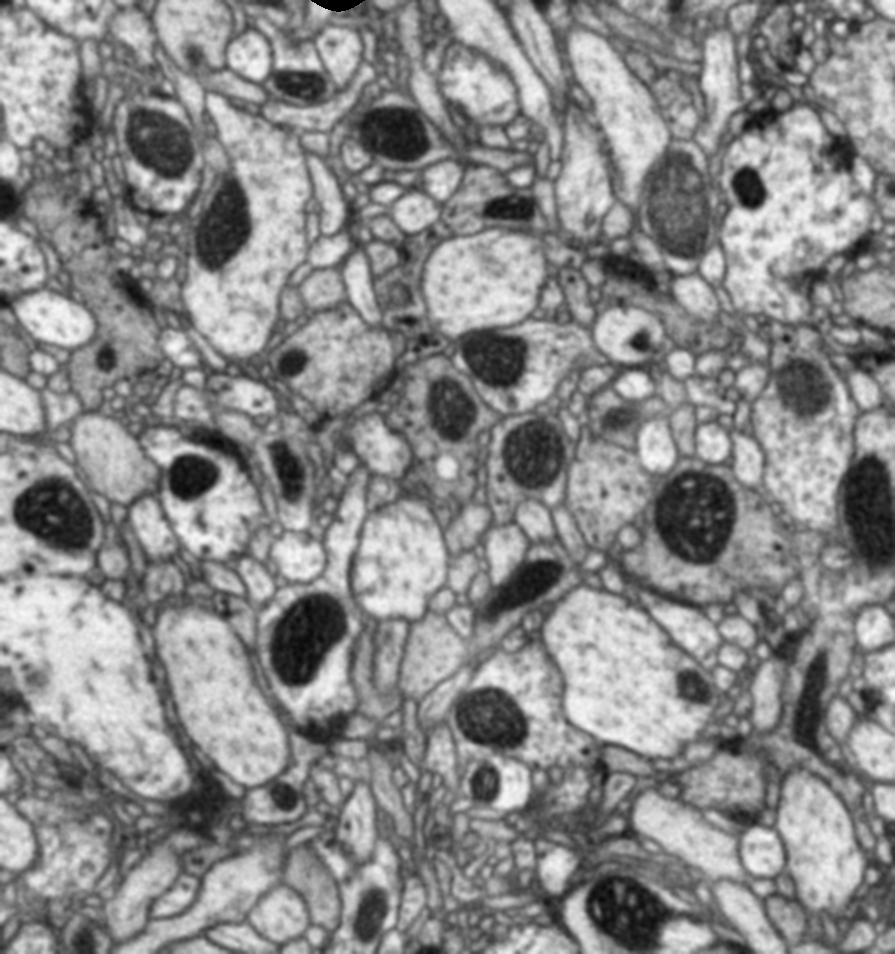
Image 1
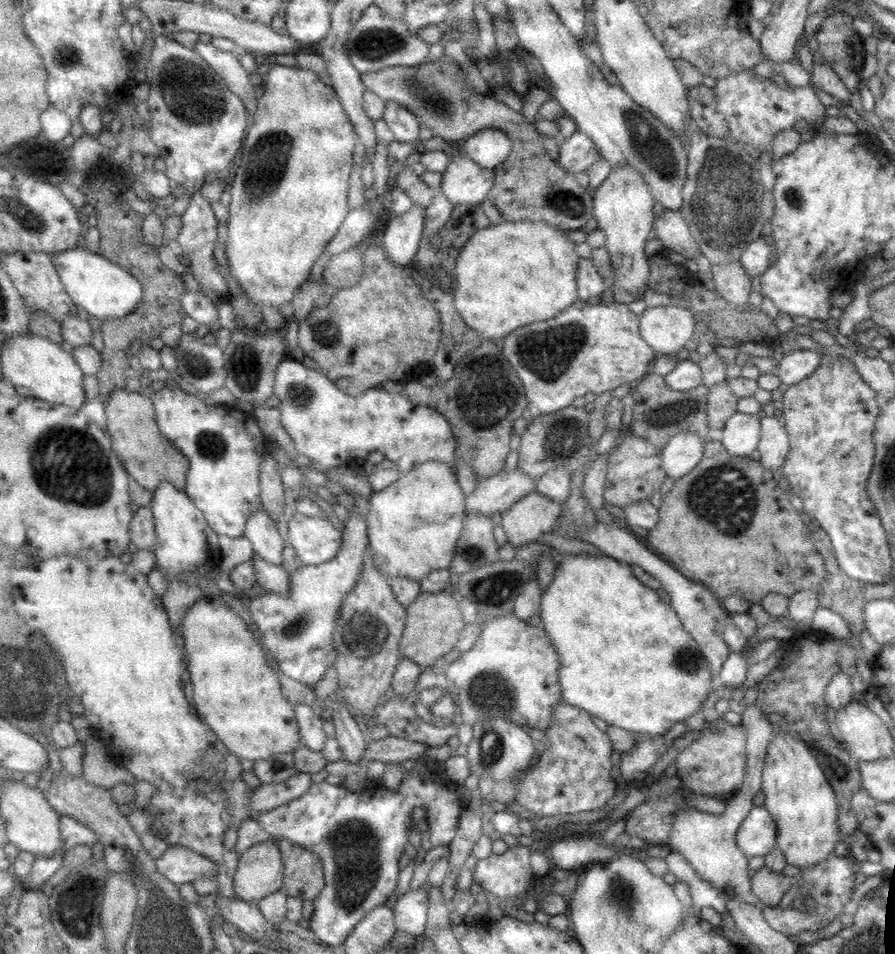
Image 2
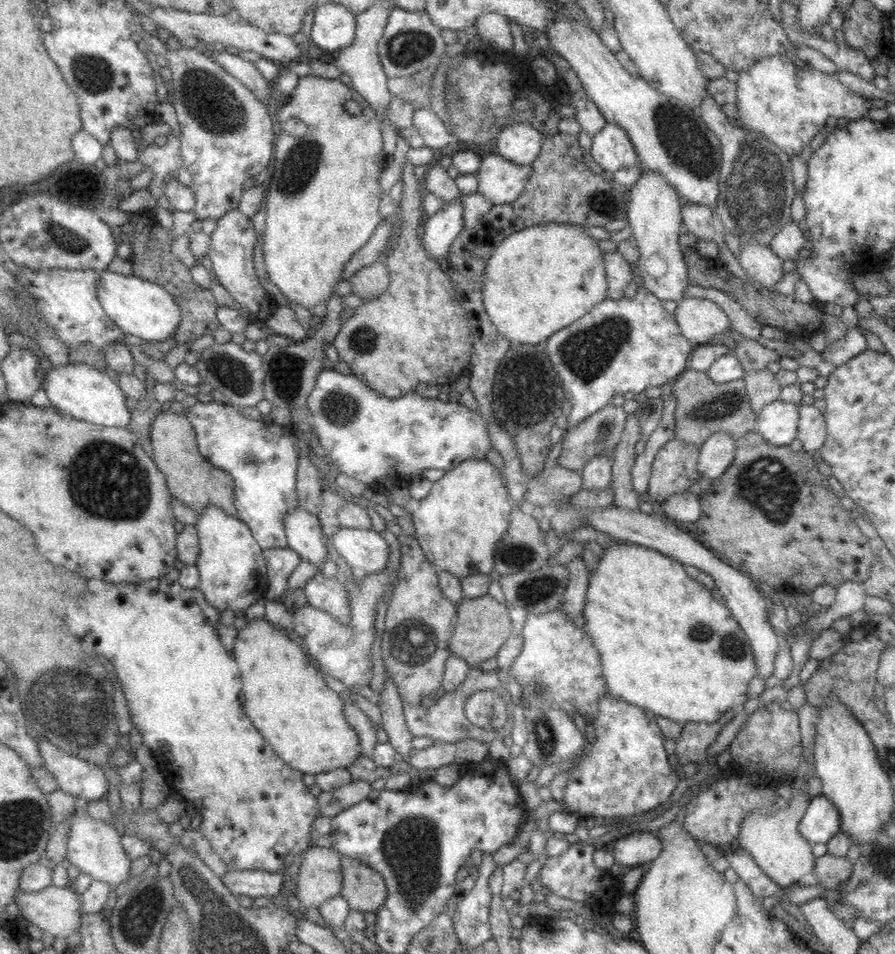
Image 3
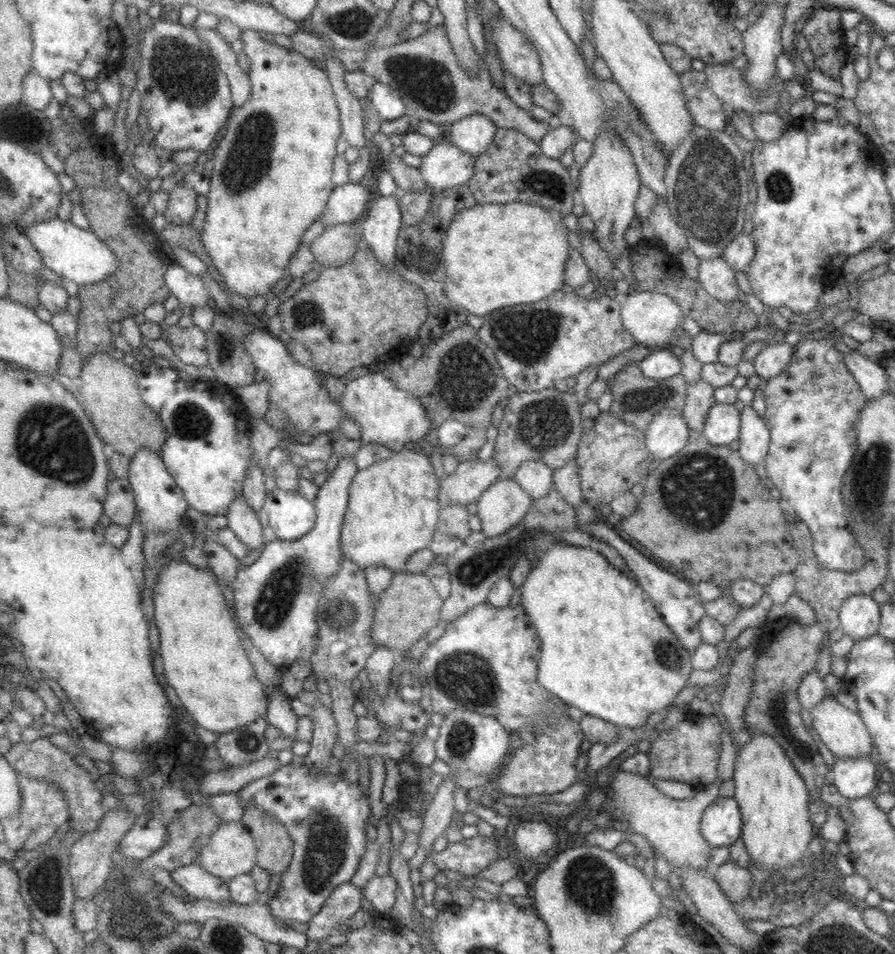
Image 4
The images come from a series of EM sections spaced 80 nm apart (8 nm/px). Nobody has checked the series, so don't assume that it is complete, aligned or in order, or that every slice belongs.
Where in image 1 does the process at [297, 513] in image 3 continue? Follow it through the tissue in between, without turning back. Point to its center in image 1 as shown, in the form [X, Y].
[260, 587]

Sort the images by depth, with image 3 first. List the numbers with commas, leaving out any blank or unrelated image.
3, 2, 4, 1

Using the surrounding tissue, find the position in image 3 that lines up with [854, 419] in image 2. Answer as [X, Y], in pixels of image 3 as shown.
[894, 405]

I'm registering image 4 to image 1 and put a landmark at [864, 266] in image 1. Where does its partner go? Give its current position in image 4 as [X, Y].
[888, 269]

